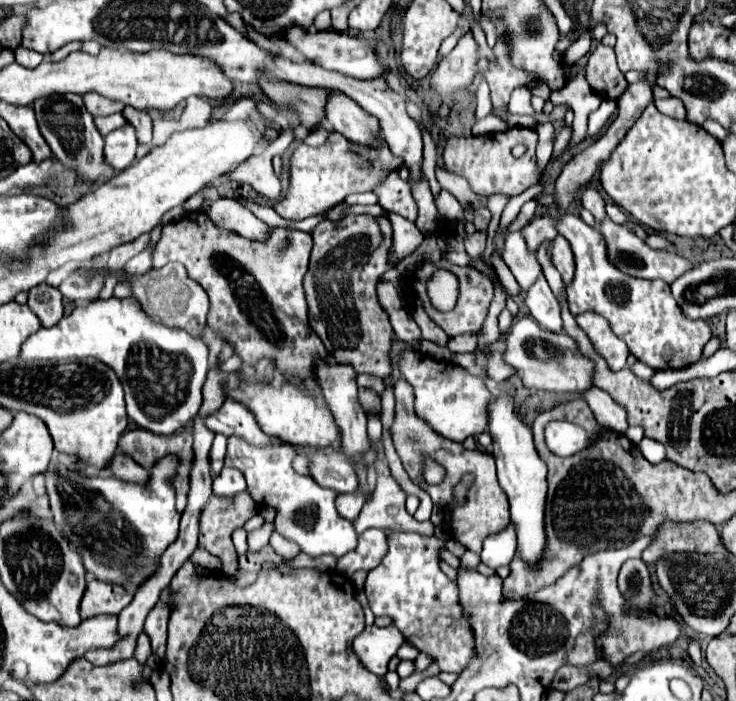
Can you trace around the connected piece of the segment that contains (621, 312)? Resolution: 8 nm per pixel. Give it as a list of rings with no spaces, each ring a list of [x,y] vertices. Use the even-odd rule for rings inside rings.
[[[554,205],[546,207],[544,215],[556,221],[556,231],[570,241],[574,251],[576,273],[572,283],[566,287],[568,307],[574,315],[594,311],[606,317],[612,325],[612,331],[628,345],[628,351],[654,371],[682,369],[700,359],[704,345],[712,337],[712,331],[706,321],[690,321],[682,315],[668,283],[634,279],[622,271],[616,271],[606,257],[606,243],[598,229],[586,225],[578,215],[562,211]]]

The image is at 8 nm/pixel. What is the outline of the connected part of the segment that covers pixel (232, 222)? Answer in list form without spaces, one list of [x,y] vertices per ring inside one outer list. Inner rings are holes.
[[[220,199],[214,201],[208,209],[206,215],[210,221],[226,231],[232,231],[240,237],[246,237],[250,241],[268,241],[272,235],[272,227],[268,227],[264,221],[260,221],[250,209],[242,207],[234,199]]]

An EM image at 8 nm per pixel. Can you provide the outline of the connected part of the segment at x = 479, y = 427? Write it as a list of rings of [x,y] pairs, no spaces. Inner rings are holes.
[[[404,349],[400,353],[398,369],[402,377],[414,387],[416,415],[422,421],[426,421],[436,433],[440,433],[446,439],[462,443],[466,437],[480,435],[482,431],[486,431],[486,405],[494,395],[484,387],[484,379],[470,375],[460,365],[436,361],[414,349]]]

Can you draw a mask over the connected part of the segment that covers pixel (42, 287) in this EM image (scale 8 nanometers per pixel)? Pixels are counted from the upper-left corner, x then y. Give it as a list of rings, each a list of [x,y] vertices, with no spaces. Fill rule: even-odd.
[[[40,283],[28,291],[28,307],[38,315],[42,327],[52,327],[62,319],[62,293],[48,283]]]

